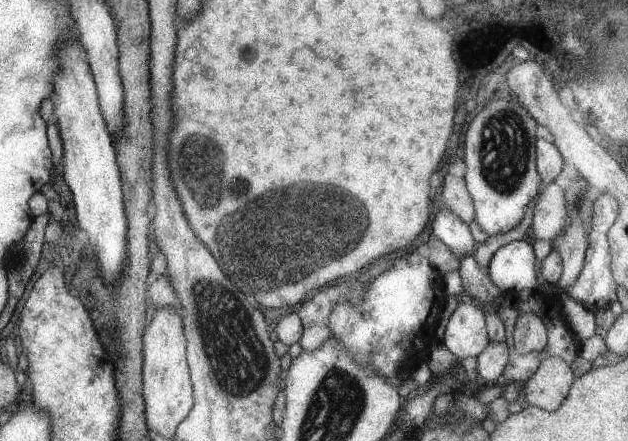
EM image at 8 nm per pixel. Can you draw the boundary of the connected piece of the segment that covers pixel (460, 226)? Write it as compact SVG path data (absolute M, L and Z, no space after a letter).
M444 208L434 215L431 234L448 246L458 261L462 256L472 254L476 245L468 226Z

